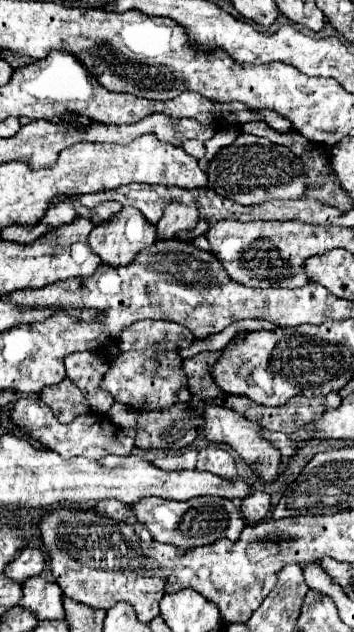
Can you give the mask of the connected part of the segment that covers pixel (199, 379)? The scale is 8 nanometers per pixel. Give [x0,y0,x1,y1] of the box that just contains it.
[183,349,223,401]

